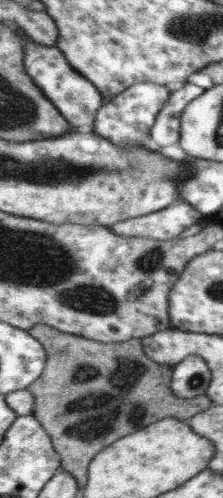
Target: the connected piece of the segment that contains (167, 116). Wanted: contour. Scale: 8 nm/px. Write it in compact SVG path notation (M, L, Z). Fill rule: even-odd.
M186 84L171 93L170 99L159 112L159 118L157 116L155 119L156 124L151 123L151 141L158 149L178 144L183 111L201 92L198 86Z

